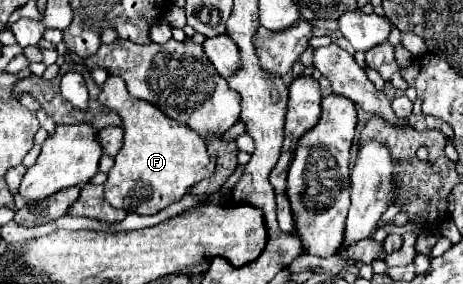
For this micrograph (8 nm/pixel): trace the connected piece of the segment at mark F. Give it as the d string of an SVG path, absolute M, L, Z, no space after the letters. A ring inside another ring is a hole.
M108 76L98 100L118 112L124 126L124 146L104 184L104 196L114 208L124 208L134 214L156 214L172 202L178 202L194 184L214 174L216 158L208 154L198 132L170 120L154 104L130 96L120 76Z

